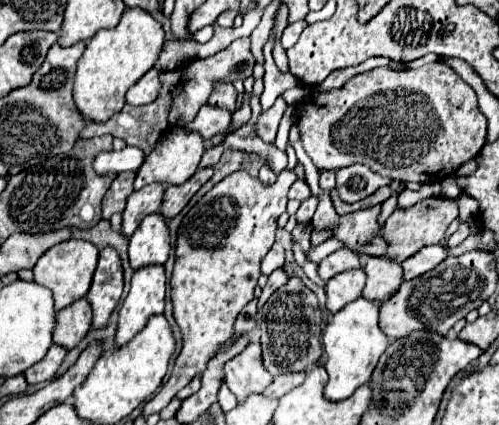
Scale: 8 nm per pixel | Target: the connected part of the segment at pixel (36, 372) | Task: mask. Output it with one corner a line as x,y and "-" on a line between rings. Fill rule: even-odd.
51,345
47,355
33,367
29,367
23,375
25,375
25,381
29,385
37,385
37,383
43,383
43,381
49,381
53,379
53,375
57,373
57,369
61,367
61,361
65,357
67,349
59,347
59,345

